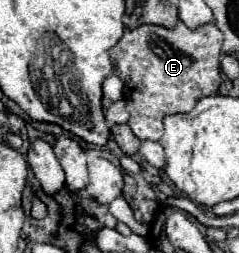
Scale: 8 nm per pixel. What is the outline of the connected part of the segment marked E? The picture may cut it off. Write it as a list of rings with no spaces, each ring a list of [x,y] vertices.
[[[179,22],[175,28],[155,26],[155,24],[143,24],[133,30],[127,30],[123,38],[111,48],[111,60],[115,62],[115,70],[119,72],[121,80],[125,82],[125,92],[129,96],[127,108],[131,112],[129,126],[135,132],[139,140],[153,140],[159,142],[163,136],[163,118],[169,114],[187,114],[193,110],[193,106],[209,96],[215,94],[221,86],[221,44],[223,34],[215,24],[205,24],[197,30],[189,30]]]

